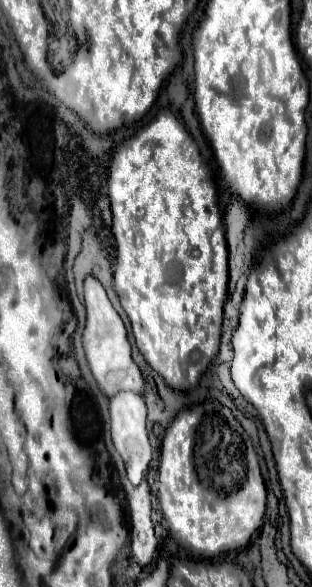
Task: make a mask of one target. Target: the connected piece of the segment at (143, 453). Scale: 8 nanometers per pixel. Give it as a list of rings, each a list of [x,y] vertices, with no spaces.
[[[122,390],[118,394],[114,394],[110,398],[110,418],[112,418],[112,442],[118,450],[118,454],[122,456],[124,464],[126,464],[126,472],[128,478],[134,486],[140,484],[140,480],[144,478],[150,460],[152,460],[152,446],[148,440],[148,432],[146,432],[146,416],[148,416],[148,408],[146,402],[142,398],[142,394],[134,394],[128,390]]]

